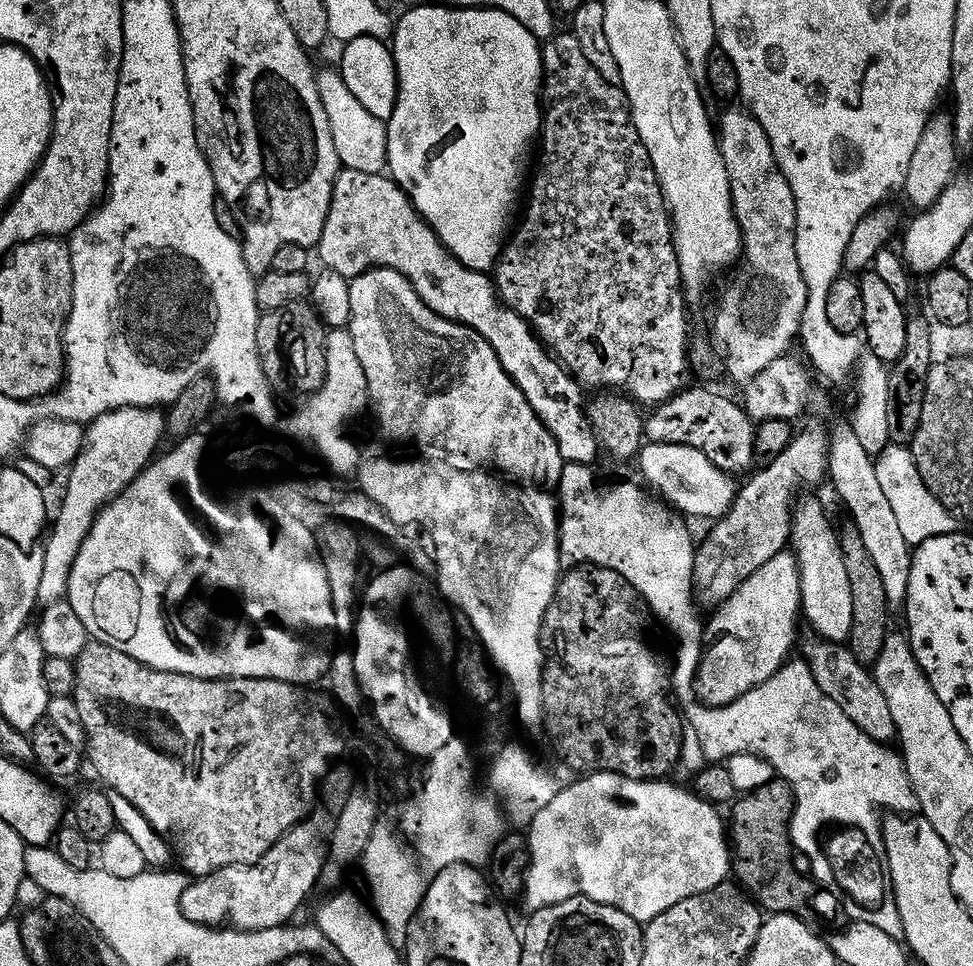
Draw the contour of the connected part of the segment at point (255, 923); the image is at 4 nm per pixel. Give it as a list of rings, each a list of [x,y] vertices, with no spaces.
[[[313,811],[305,815],[304,819],[296,824],[256,864],[231,864],[225,868],[214,870],[208,876],[202,876],[185,883],[184,893],[180,899],[180,909],[188,916],[189,920],[209,926],[220,926],[227,922],[233,928],[249,928],[256,930],[266,926],[287,924],[300,905],[312,892],[312,887],[318,884],[322,876],[322,869],[326,859],[326,820],[320,812]]]

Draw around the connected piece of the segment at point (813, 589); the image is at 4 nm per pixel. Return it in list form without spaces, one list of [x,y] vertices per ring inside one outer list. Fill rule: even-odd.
[[[804,500],[792,510],[790,548],[800,575],[800,611],[815,635],[833,642],[847,641],[850,634],[850,581],[842,563],[840,541],[824,508],[816,500]]]

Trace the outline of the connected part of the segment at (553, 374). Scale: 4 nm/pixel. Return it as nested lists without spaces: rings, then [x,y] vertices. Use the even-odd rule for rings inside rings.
[[[341,167],[336,175],[330,208],[326,214],[326,222],[318,242],[314,245],[314,252],[320,255],[324,268],[329,268],[337,274],[351,278],[362,274],[368,268],[393,268],[398,270],[414,286],[414,290],[442,318],[456,320],[473,328],[498,354],[498,362],[506,374],[522,390],[526,402],[538,414],[538,418],[550,430],[554,442],[560,451],[561,461],[569,464],[591,465],[592,459],[598,456],[598,445],[592,434],[592,423],[588,420],[586,411],[586,392],[579,380],[548,351],[543,340],[532,331],[532,325],[512,308],[508,308],[496,293],[493,277],[486,272],[470,270],[442,246],[442,242],[434,234],[434,230],[427,224],[418,210],[410,202],[410,198],[395,184],[391,176],[384,172],[363,172],[353,168]]]

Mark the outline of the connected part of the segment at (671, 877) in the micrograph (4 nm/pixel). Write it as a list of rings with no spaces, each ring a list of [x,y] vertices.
[[[592,770],[581,776],[584,776],[581,780],[561,786],[558,794],[554,794],[554,798],[550,798],[550,802],[546,802],[546,806],[542,806],[542,810],[538,810],[538,814],[534,814],[531,824],[527,825],[529,862],[528,868],[524,872],[522,901],[524,900],[528,910],[557,904],[571,896],[585,896],[594,902],[606,902],[606,906],[618,906],[618,910],[622,910],[622,914],[630,914],[630,918],[647,922],[653,920],[658,914],[662,914],[662,910],[670,910],[670,906],[674,906],[674,902],[682,902],[682,898],[702,894],[729,879],[730,841],[726,835],[726,820],[725,817],[720,817],[721,809],[712,801],[704,799],[695,791],[687,792],[684,786],[671,779],[635,780],[617,772],[603,770]]]

